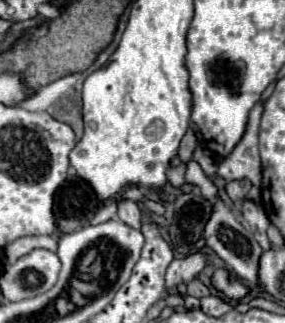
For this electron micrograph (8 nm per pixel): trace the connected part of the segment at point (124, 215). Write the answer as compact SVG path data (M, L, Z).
M118 200L118 218L132 228L140 228L142 210L134 200Z

